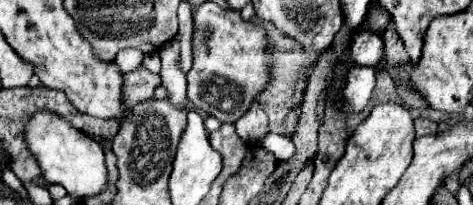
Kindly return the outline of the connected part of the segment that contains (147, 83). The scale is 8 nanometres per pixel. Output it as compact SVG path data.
M140 67L138 71L124 75L124 103L128 107L140 103L140 99L150 99L154 95L154 89L160 87L160 75L150 73L148 69Z

